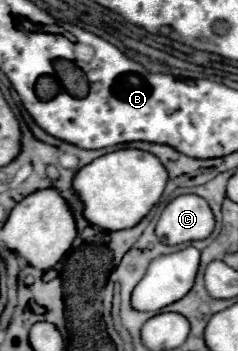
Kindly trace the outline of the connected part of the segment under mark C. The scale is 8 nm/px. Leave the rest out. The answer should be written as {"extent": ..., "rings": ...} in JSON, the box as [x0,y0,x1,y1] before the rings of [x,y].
{"extent":[156,194,214,246],"rings":[[[196,194],[174,198],[156,224],[156,236],[162,244],[176,246],[192,240],[204,240],[214,230],[214,216],[206,200]]]}

